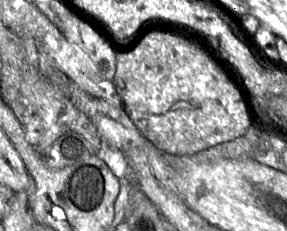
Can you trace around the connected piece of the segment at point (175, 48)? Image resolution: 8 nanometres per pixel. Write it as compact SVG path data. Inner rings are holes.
M154 33L133 51L116 55L114 86L125 112L141 135L162 153L193 156L233 141L251 127L237 89L220 68L196 45L180 37Z

